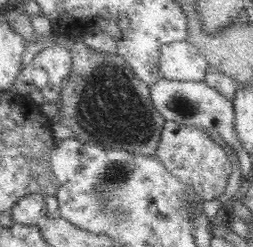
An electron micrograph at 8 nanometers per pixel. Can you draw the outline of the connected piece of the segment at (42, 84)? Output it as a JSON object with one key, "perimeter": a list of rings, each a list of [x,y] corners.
{"perimeter":[[[59,45],[41,50],[32,60],[33,83],[48,103],[61,102],[61,91],[71,73],[73,57],[71,51]]]}

